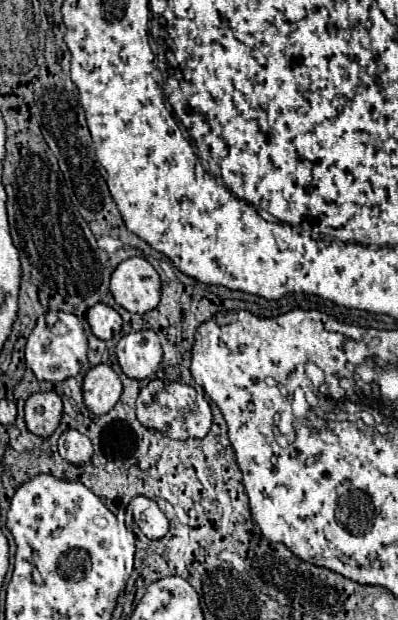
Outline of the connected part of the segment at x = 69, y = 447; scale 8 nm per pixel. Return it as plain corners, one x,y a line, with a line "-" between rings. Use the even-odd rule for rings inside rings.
69,429
59,437
59,455
73,465
85,465
93,455
93,445
89,437
77,429

